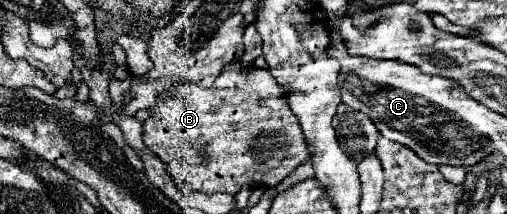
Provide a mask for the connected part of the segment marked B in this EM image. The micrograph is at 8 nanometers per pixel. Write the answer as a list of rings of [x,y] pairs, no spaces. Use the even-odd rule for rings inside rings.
[[[230,64],[210,88],[178,86],[176,90],[162,92],[158,96],[154,110],[150,110],[150,120],[144,122],[142,140],[166,164],[166,172],[174,178],[174,182],[186,182],[194,192],[236,194],[236,190],[240,190],[244,184],[276,186],[296,166],[300,166],[304,160],[310,158],[310,150],[306,150],[306,140],[302,138],[302,128],[298,126],[298,118],[290,114],[290,106],[285,101],[289,91],[278,86],[266,69],[248,68],[244,64]],[[276,138],[282,140],[280,142],[282,146],[276,150],[278,154],[274,154],[274,148],[270,148],[268,144],[266,148],[262,144],[264,140],[276,140]],[[190,146],[198,150],[196,156],[190,156]]]

